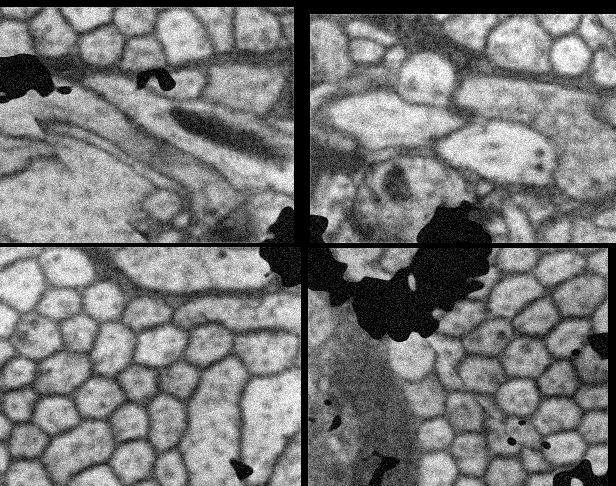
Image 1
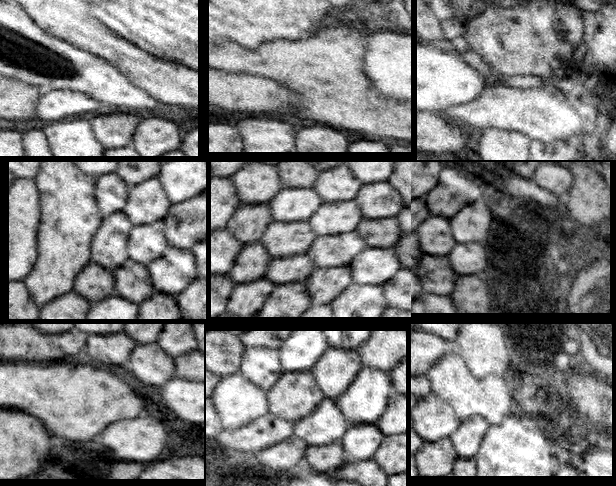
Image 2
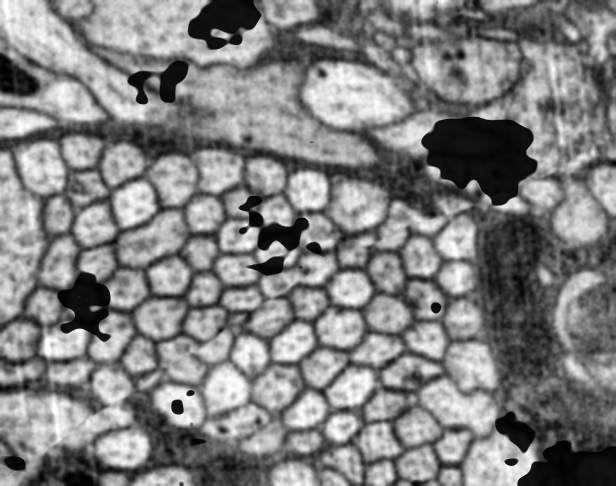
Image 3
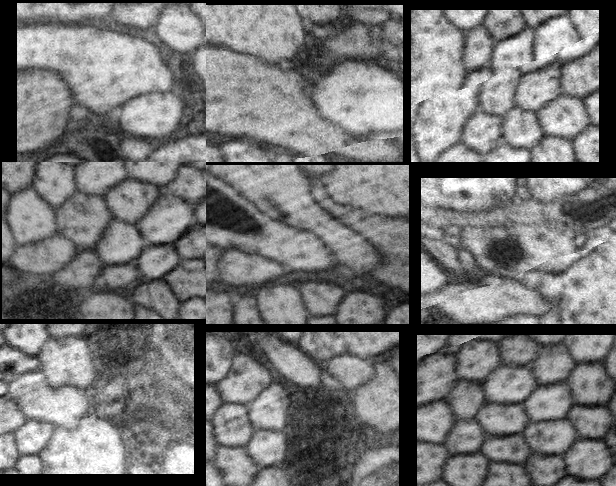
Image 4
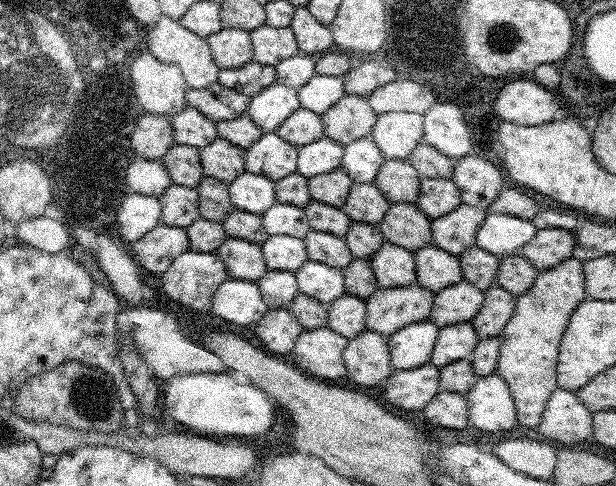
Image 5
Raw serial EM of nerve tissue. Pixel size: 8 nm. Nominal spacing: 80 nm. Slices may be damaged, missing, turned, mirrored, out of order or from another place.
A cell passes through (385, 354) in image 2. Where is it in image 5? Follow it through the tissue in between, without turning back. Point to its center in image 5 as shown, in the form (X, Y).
(244, 132)

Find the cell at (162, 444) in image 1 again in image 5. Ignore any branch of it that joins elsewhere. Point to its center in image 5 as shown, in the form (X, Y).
(496, 307)

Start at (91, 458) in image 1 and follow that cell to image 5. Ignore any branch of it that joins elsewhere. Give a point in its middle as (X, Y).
(383, 311)

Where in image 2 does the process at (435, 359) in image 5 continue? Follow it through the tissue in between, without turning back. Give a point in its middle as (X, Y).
(148, 203)

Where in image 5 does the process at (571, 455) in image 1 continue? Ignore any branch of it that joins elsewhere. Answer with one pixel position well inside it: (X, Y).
(281, 251)

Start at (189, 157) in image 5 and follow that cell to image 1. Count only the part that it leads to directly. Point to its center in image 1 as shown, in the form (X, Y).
(463, 411)

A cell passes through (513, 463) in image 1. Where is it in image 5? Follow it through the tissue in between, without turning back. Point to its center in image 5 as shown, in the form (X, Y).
(207, 235)

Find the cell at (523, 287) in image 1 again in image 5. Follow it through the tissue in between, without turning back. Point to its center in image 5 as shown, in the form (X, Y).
(270, 107)

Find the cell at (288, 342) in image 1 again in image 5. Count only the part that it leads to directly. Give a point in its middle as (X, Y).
(609, 277)

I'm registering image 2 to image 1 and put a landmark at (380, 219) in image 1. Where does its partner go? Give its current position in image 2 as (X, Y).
(558, 11)

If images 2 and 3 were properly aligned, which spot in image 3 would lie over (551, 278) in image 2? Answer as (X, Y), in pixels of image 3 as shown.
(537, 292)

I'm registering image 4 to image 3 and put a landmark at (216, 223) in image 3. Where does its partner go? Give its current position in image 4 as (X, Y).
(482, 371)

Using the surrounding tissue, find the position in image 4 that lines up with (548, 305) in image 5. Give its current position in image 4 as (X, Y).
(450, 107)

